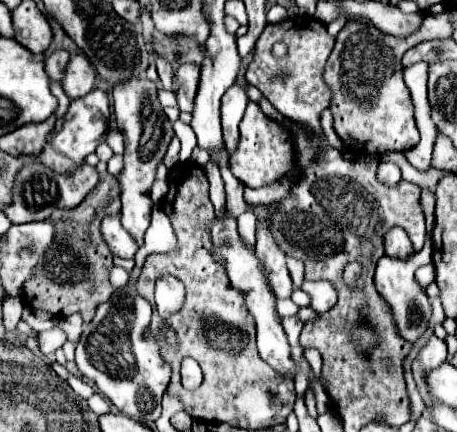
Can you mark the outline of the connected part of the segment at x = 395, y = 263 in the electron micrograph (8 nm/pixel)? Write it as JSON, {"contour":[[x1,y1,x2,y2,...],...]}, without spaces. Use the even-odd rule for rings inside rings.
{"contour":[[427,240,425,248,421,252,417,252,417,254,413,254,409,260,397,260,397,258,383,256,377,262,377,270,375,270,375,288,391,308,391,314,393,314,399,336,403,336,411,344,417,342,423,336,423,332,427,330,427,322,431,318,429,298,427,298,425,290,415,280,415,270,419,266,431,262,431,252,433,252,433,248,431,248,431,242]]}

